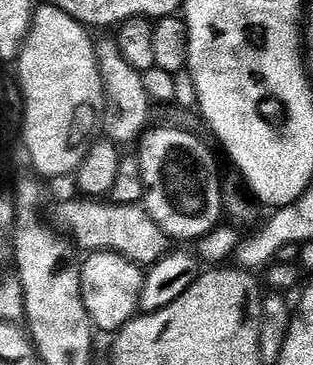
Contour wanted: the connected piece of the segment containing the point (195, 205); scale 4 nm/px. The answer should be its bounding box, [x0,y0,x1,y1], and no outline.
[137,128,224,242]

